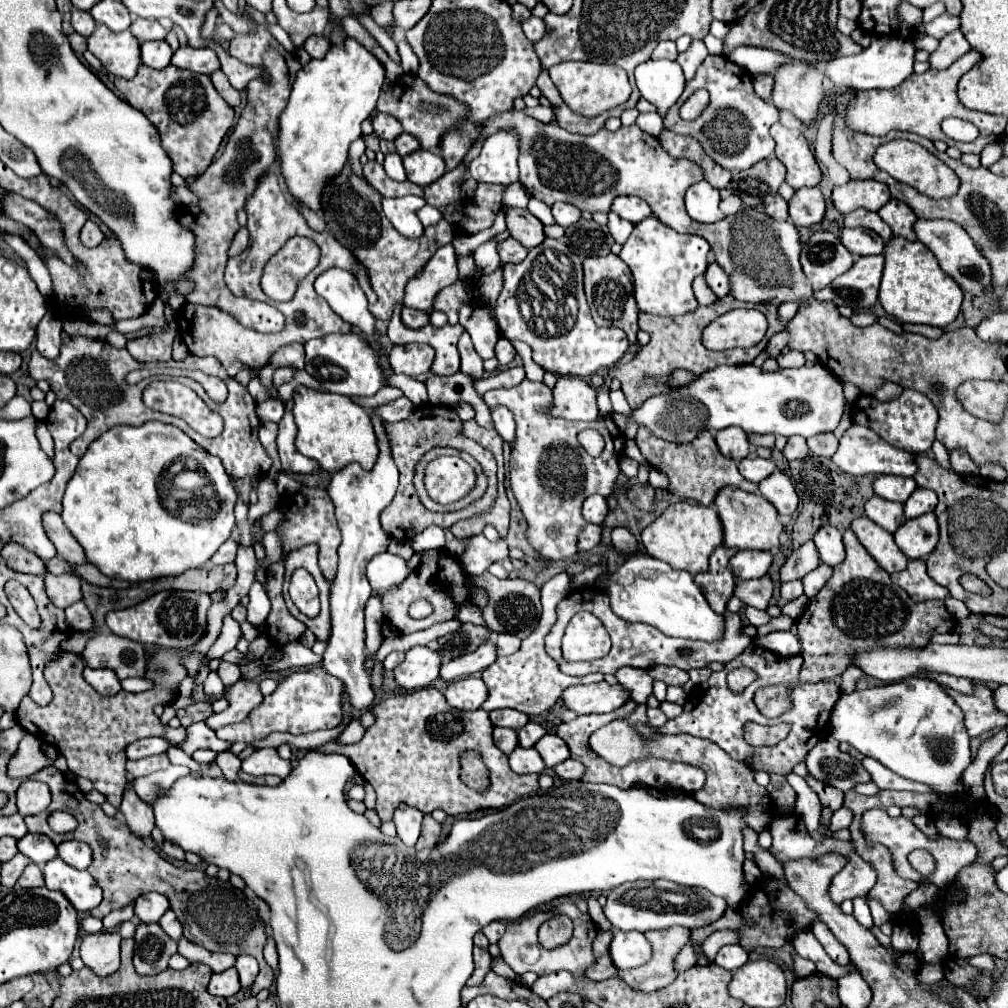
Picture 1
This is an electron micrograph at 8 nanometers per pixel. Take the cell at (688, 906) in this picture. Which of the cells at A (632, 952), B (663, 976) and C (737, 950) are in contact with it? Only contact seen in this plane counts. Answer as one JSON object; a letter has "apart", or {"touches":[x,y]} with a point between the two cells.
{"A":{"touches":[628,930]},"B":{"touches":[668,927]},"C":"apart"}

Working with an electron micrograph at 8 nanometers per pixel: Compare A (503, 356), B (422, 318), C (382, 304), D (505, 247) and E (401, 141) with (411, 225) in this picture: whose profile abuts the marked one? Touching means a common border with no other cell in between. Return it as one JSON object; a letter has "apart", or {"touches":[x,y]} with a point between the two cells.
{"A":"apart","B":"apart","C":{"touches":[396,228]},"D":"apart","E":"apart"}

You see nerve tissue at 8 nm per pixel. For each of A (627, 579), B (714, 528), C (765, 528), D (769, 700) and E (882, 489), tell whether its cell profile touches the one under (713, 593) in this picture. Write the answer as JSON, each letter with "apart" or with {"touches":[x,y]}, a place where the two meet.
{"A":{"touches":[711,606]},"B":{"touches":[711,555]},"C":{"touches":[730,548]},"D":"apart","E":"apart"}

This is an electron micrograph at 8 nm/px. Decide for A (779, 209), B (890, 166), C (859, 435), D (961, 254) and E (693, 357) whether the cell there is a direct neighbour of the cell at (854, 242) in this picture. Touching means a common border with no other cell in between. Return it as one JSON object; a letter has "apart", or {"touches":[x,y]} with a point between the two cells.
{"A":"apart","B":"apart","C":"apart","D":"apart","E":"apart"}

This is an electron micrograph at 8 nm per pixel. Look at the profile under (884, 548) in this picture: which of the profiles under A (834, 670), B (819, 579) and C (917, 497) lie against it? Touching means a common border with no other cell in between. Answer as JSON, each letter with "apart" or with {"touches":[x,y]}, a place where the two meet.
{"A":{"touches":[868,552]},"B":"apart","C":"apart"}

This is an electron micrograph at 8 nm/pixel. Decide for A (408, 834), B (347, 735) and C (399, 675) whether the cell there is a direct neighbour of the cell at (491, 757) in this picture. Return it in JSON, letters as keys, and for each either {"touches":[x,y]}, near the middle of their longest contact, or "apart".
{"A":{"touches":[408,805]},"B":{"touches":[354,742]},"C":{"touches":[416,690]}}

